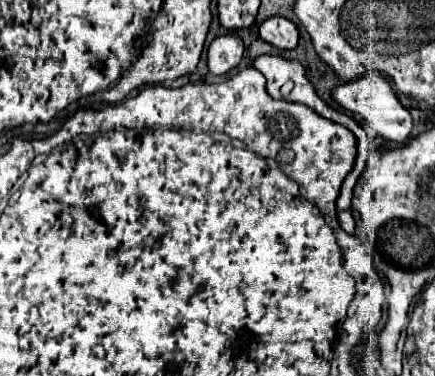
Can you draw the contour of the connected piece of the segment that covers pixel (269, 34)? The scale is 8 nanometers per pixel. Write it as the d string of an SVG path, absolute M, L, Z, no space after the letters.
M272 16L260 24L260 38L280 50L292 50L298 44L298 28L284 16Z

